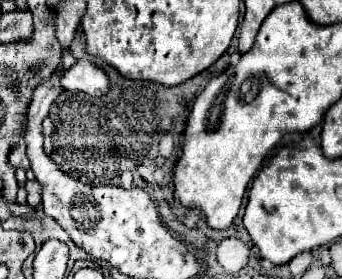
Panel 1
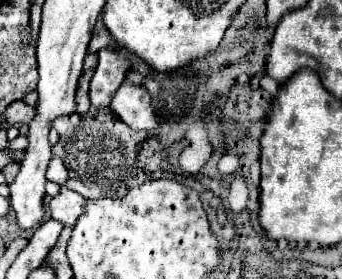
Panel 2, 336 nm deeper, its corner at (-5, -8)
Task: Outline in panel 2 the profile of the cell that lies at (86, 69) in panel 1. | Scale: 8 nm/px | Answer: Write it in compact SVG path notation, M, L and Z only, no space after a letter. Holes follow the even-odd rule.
M122 84L110 100L110 110L132 130L156 128L156 116L150 106L150 94L142 86Z

